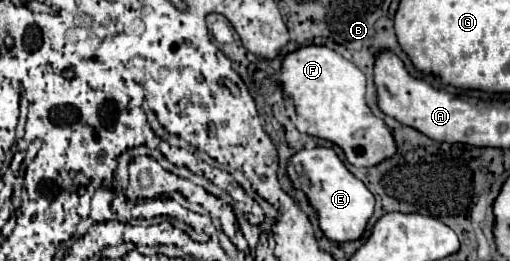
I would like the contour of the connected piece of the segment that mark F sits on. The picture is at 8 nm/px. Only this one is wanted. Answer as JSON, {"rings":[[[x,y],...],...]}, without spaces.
{"rings":[[[306,45],[286,53],[280,67],[280,85],[284,103],[294,107],[292,121],[296,129],[336,143],[344,151],[348,163],[372,167],[380,163],[380,159],[392,155],[394,139],[390,129],[366,107],[364,73],[340,53],[318,45]]]}

